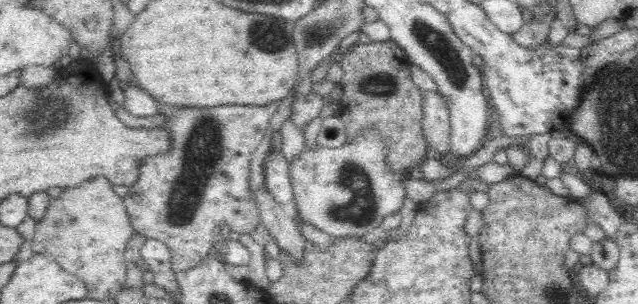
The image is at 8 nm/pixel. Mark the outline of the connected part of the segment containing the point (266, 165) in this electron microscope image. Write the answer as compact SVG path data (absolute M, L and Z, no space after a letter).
M282 152L274 157L268 154L263 161L263 183L265 189L278 204L288 207L293 202L293 189L289 178L289 166L283 159Z

